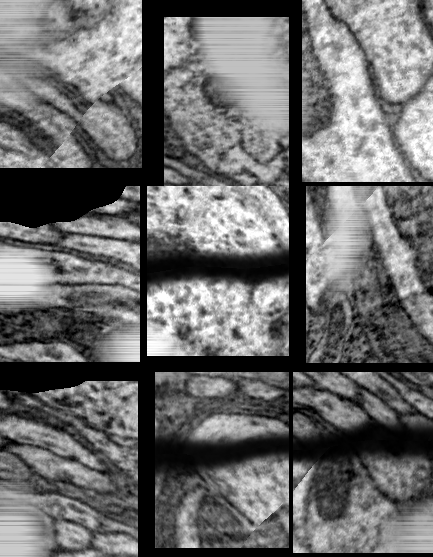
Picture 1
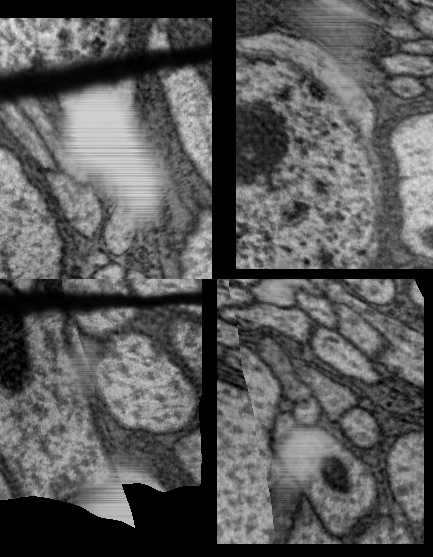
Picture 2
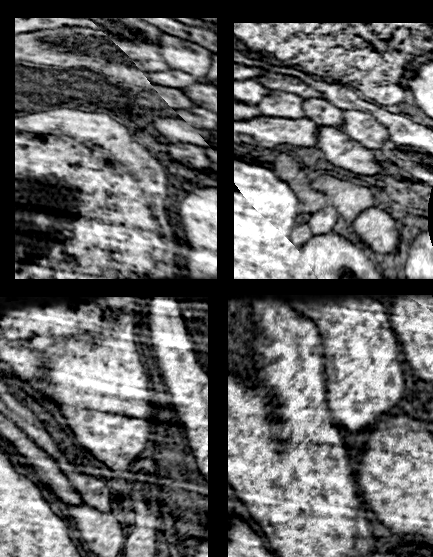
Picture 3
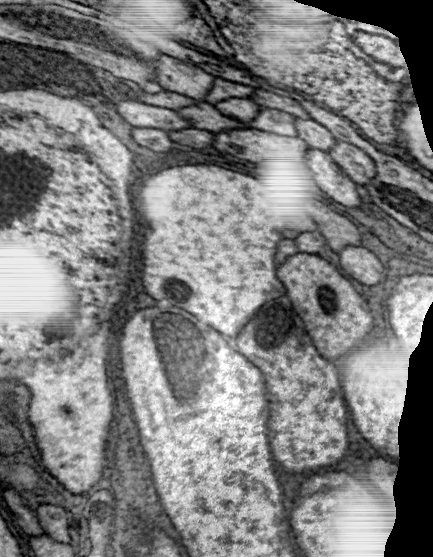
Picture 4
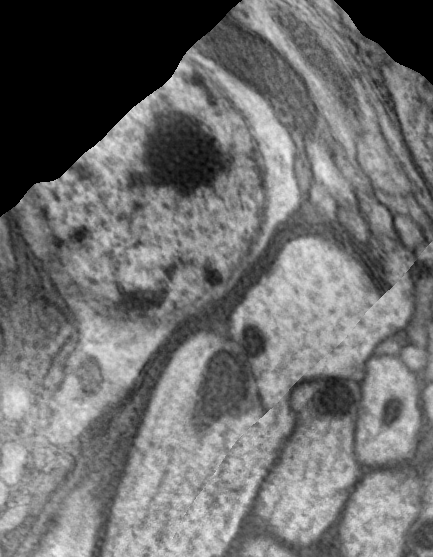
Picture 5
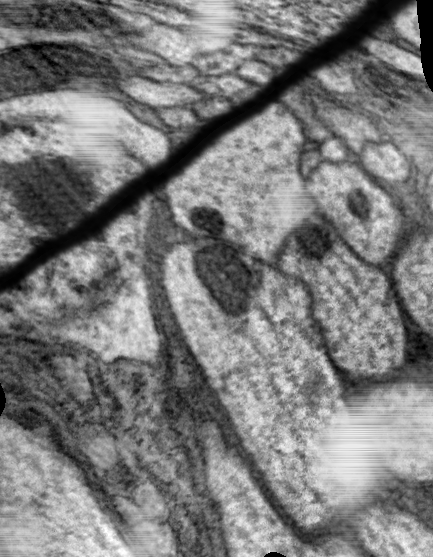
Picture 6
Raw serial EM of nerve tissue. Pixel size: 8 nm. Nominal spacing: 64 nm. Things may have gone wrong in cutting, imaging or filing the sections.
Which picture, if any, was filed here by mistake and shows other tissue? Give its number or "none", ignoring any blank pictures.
none

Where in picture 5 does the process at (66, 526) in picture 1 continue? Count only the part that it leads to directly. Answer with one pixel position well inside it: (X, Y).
(375, 159)

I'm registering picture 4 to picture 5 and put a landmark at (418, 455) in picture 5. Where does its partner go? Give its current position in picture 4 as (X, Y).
(375, 314)

